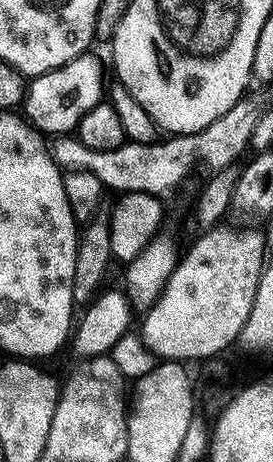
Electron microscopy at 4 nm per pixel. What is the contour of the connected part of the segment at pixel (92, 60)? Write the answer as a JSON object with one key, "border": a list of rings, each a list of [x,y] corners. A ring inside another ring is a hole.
{"border":[[[87,52],[64,68],[48,72],[29,83],[24,117],[43,136],[70,136],[77,131],[80,120],[84,120],[92,108],[103,105],[103,102],[102,62],[94,52]]]}

